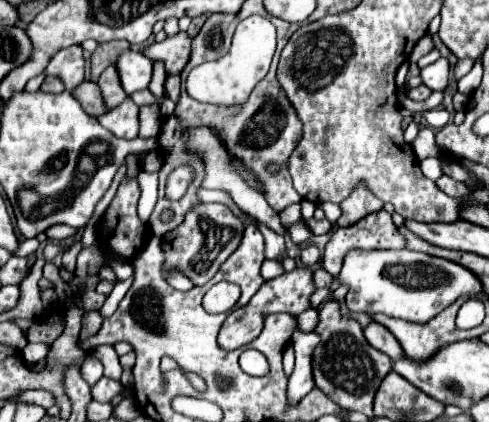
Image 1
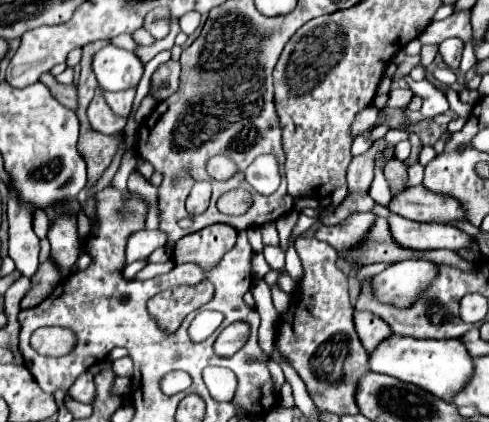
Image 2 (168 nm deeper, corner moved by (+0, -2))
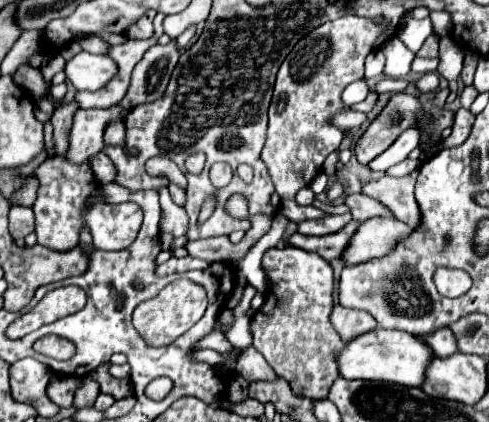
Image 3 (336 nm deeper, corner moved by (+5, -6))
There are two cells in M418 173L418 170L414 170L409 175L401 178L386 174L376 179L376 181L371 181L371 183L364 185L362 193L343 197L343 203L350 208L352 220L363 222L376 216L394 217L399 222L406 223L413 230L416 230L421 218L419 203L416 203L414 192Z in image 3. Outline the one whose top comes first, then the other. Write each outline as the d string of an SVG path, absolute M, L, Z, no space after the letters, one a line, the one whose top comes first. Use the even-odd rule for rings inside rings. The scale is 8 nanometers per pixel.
M414 170L401 178L386 174L364 185L362 193L378 199L387 210L391 211L395 219L416 230L421 218L419 203L416 203L414 192L418 173L418 170Z
M364 193L348 195L343 197L342 201L350 208L352 220L355 221L363 222L376 216L393 217L391 211L387 210L383 203Z

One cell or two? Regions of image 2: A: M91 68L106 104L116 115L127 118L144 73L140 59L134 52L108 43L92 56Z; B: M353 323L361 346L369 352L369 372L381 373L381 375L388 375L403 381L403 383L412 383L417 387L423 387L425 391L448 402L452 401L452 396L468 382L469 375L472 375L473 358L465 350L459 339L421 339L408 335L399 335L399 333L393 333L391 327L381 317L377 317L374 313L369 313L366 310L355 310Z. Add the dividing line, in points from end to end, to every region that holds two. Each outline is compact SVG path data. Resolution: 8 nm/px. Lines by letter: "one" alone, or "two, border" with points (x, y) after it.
A: two, border (136, 87), (131, 86), (123, 90), (103, 92)
B: two, border (392, 333), (381, 340), (369, 352)

